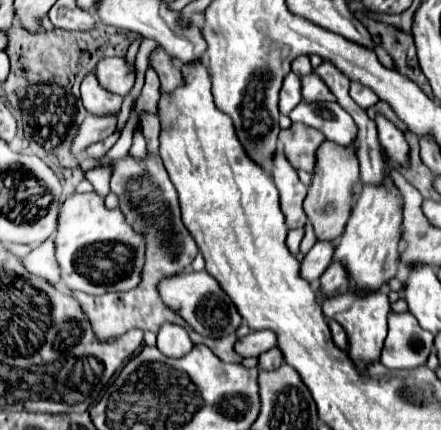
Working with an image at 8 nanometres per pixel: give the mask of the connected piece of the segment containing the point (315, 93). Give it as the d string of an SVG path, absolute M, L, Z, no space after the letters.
M308 74L302 78L302 98L306 102L334 102L334 94L326 88L326 84L316 76Z

